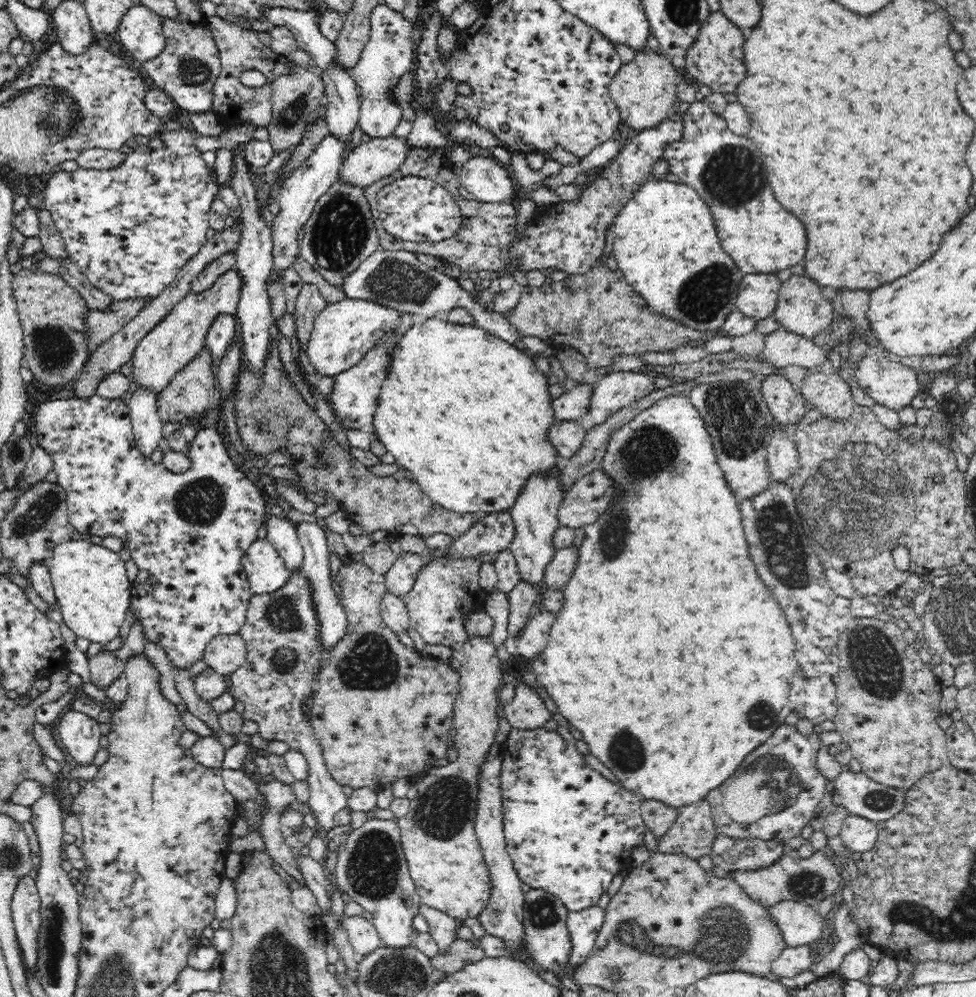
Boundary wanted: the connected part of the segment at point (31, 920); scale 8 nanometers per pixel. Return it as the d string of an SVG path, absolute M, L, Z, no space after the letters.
M29 876L22 878L12 898L11 917L27 976L36 975L38 972L38 958L40 958L38 936L42 928L40 906L36 881Z

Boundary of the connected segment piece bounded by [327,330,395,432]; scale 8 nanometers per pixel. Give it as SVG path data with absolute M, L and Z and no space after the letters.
M393 330L390 334L382 336L380 342L376 344L376 348L368 351L364 361L352 366L352 369L346 370L335 377L333 384L333 393L327 396L333 402L337 414L341 416L342 423L345 426L359 428L373 432L372 417L377 407L377 396L380 390L380 385L383 384L388 372L388 362L390 362L391 352L394 350L395 342Z

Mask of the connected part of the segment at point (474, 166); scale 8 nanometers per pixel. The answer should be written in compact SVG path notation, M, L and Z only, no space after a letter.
M475 152L474 158L462 166L458 179L476 201L483 203L509 202L515 190L510 170L482 153Z

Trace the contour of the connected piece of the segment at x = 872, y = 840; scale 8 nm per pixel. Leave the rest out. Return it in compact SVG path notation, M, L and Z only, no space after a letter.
M850 815L844 819L840 838L847 849L854 853L869 852L878 841L879 830L874 821Z

